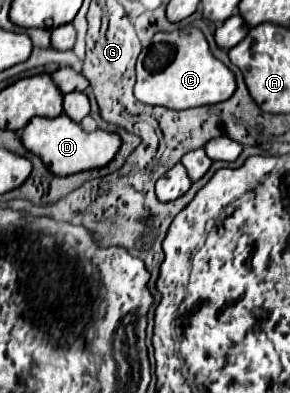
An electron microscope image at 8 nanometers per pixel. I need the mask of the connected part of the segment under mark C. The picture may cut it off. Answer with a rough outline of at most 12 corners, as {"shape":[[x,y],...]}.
{"shape":[[158,32],[136,62],[142,104],[228,100],[234,74],[204,34]]}

